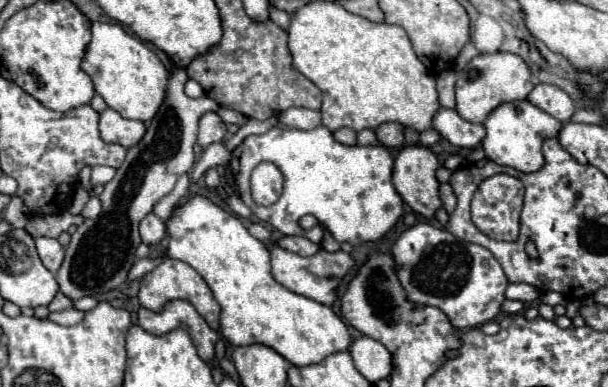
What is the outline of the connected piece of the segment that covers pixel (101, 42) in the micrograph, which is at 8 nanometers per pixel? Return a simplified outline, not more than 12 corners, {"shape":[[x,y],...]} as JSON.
{"shape":[[94,23],[82,69],[126,119],[152,121],[168,71],[118,23]]}

